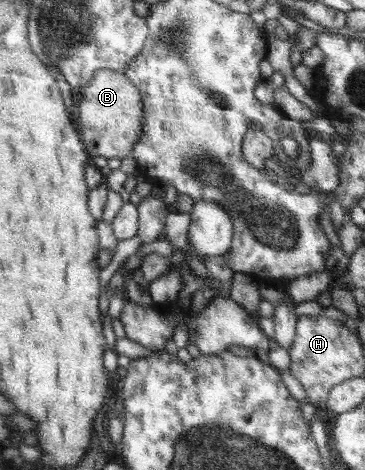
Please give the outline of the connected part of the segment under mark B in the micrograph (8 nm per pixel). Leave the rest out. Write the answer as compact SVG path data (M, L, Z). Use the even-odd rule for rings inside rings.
M102 69L97 71L87 87L81 90L81 96L77 96L79 108L75 108L81 124L81 142L91 158L105 157L127 158L132 154L135 143L141 137L143 131L143 108L139 90L131 84L129 78L123 72Z

